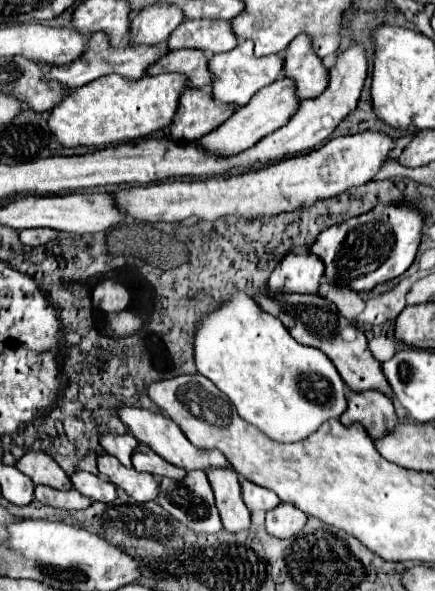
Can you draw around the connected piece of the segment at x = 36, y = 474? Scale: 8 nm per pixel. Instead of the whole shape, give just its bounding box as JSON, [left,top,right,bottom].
[16,451,72,491]

